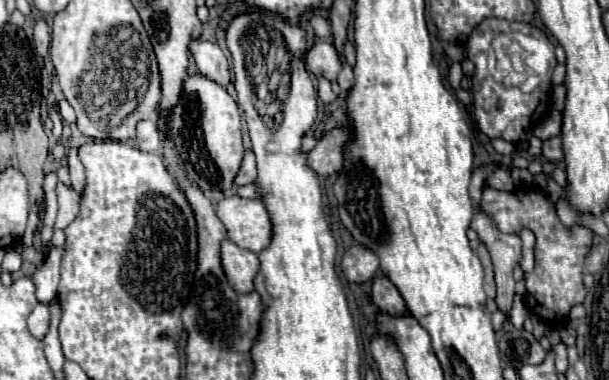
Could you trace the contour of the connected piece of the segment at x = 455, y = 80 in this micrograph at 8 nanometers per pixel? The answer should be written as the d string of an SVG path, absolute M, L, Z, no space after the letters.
M458 62L453 63L449 69L448 79L451 87L454 88L454 90L460 88L462 78L463 78L463 71L461 64Z

